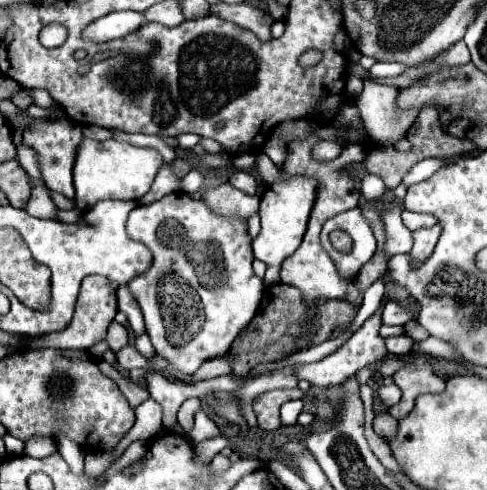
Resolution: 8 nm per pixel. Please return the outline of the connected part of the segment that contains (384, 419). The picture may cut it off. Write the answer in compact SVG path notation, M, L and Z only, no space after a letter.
M379 412L373 420L373 430L377 436L381 436L383 440L391 440L395 434L397 434L397 420L387 416L385 412Z

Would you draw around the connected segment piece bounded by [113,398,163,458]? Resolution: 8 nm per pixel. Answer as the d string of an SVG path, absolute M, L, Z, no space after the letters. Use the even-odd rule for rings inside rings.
M147 398L141 406L137 406L135 414L137 414L135 426L123 436L123 440L113 450L115 458L119 458L123 454L123 450L131 442L135 442L135 440L151 440L163 428L163 424L161 424L161 416L163 416L161 414L161 406L153 398Z

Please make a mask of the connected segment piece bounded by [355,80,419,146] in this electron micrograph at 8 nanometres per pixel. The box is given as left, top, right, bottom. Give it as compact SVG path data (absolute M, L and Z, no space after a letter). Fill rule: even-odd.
M365 80L365 90L355 100L361 118L367 126L367 132L373 140L379 140L383 146L393 146L405 138L407 130L417 118L417 110L403 110L397 102L399 88L391 84L379 84L375 80Z

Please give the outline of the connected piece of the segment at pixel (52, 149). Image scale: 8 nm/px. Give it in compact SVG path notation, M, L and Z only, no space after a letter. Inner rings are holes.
M65 116L59 120L37 120L23 134L23 144L33 148L39 158L39 170L45 186L49 190L61 192L67 198L75 196L73 164L75 164L75 156L81 146L81 140L83 140L82 125Z

